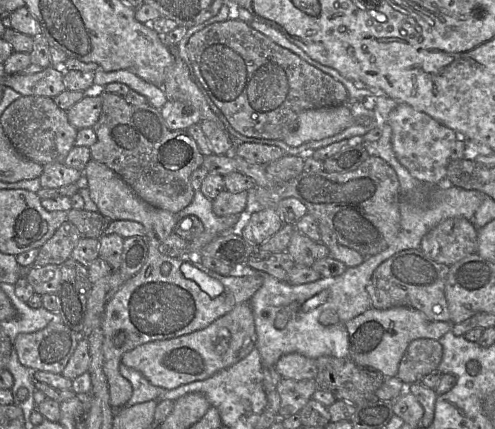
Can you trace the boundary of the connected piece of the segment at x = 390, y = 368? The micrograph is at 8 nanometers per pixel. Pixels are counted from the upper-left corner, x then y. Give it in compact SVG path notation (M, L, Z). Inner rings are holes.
M410 307L369 308L346 323L349 359L359 366L381 372L385 378L396 377L399 363L412 341L419 338L439 340L451 331L452 325L445 321L431 321L422 312Z

